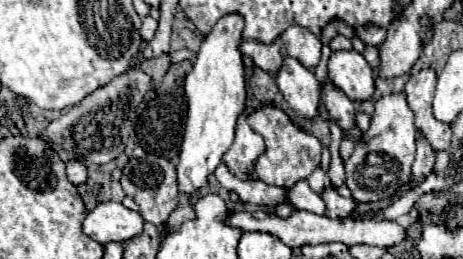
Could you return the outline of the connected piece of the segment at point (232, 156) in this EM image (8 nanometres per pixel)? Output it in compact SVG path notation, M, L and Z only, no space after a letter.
M241 113L237 119L237 135L231 145L231 149L223 155L223 163L229 167L231 175L235 175L241 181L253 179L253 167L259 159L259 155L265 153L265 141L263 137L249 127L247 121L249 113Z

